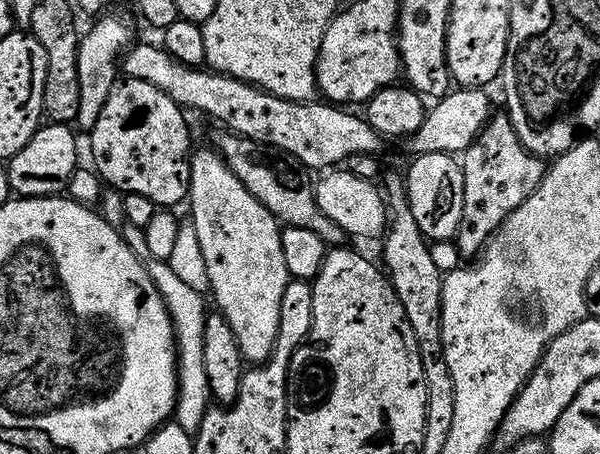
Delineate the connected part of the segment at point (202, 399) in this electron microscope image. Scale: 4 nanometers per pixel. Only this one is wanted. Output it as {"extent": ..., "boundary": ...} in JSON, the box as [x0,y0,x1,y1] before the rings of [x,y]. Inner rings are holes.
{"extent":[146,258,213,433],"boundary":[[[149,258],[146,263],[148,275],[160,292],[162,301],[172,318],[172,333],[176,337],[176,405],[174,422],[182,425],[190,433],[195,433],[202,425],[202,417],[206,417],[208,408],[213,402],[212,390],[206,377],[206,365],[202,361],[202,337],[208,325],[208,315],[204,311],[205,296],[199,291],[190,289],[170,269],[163,259]]]}

